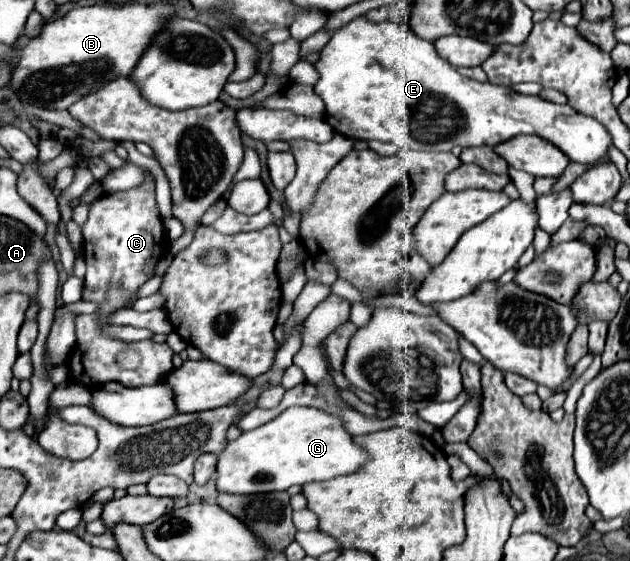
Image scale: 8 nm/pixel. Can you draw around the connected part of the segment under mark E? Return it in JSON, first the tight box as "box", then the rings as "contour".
{"box":[315,16,613,164],"contour":[[[365,16],[351,20],[347,26],[335,30],[321,52],[315,68],[321,80],[315,84],[317,96],[325,102],[325,120],[329,126],[353,140],[381,140],[395,142],[401,148],[415,150],[451,150],[453,146],[497,146],[517,134],[535,134],[559,146],[573,162],[597,164],[603,162],[613,146],[609,130],[595,118],[579,114],[571,106],[559,106],[539,96],[515,94],[507,86],[481,84],[461,76],[449,62],[439,58],[429,40],[419,38],[407,24],[399,22],[371,22]]]}

